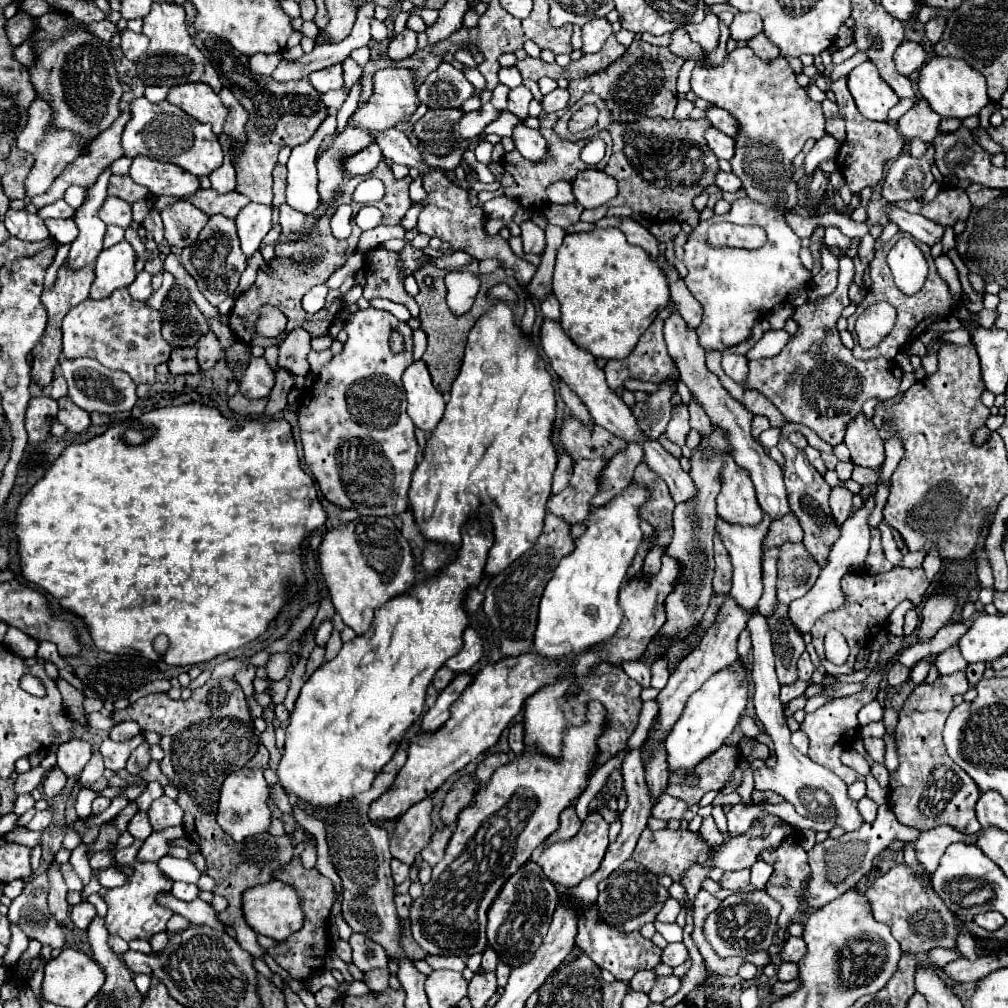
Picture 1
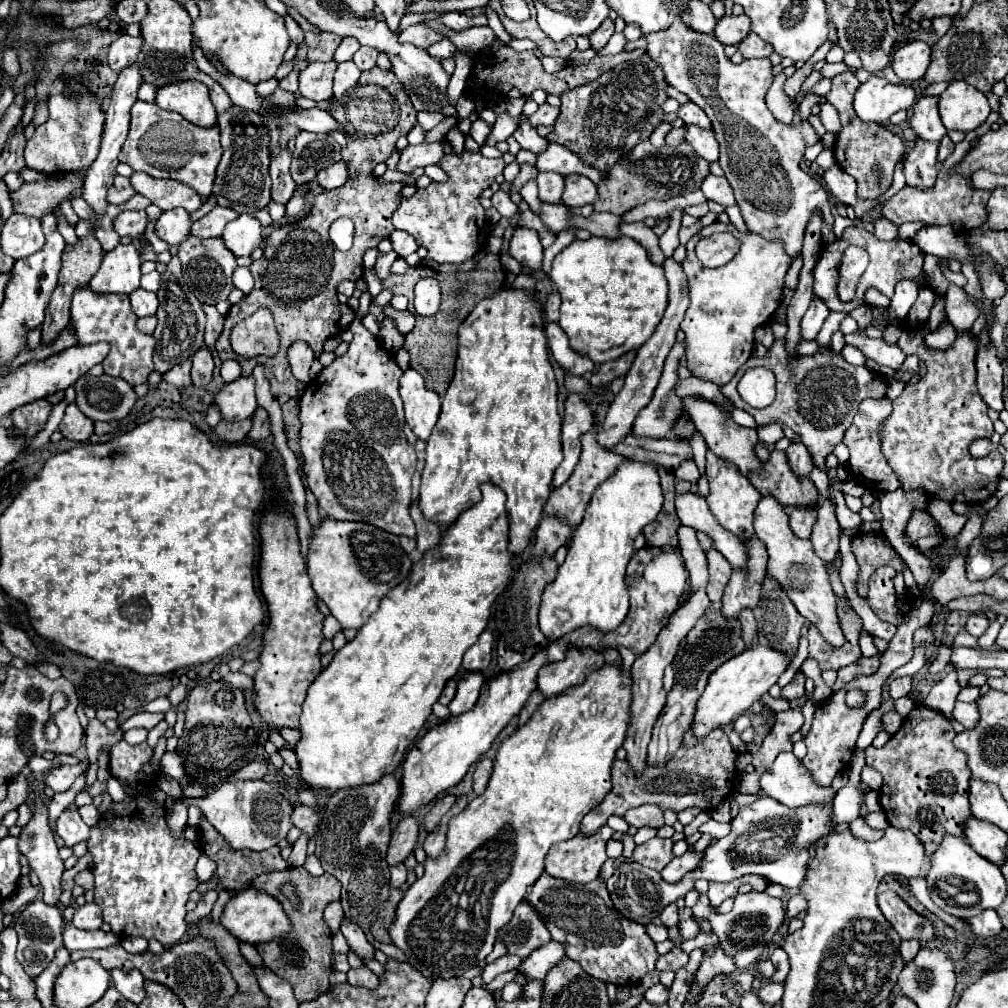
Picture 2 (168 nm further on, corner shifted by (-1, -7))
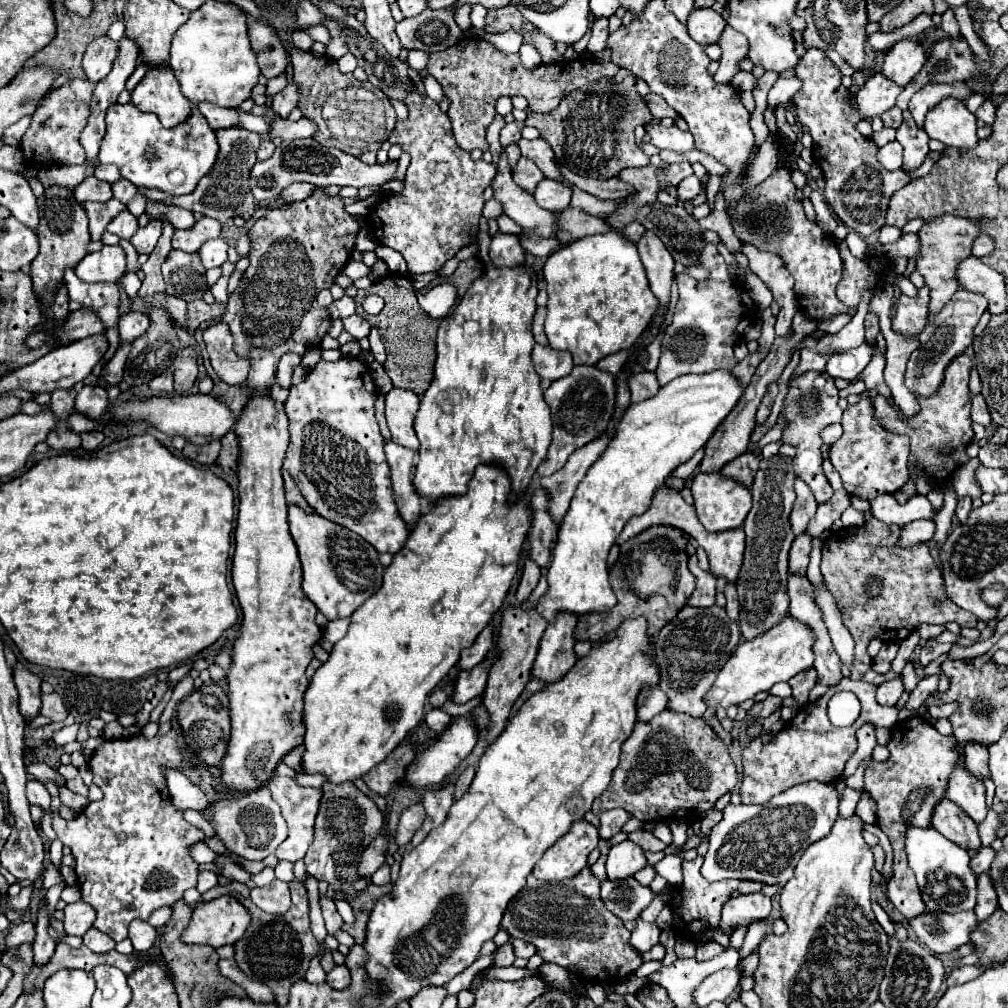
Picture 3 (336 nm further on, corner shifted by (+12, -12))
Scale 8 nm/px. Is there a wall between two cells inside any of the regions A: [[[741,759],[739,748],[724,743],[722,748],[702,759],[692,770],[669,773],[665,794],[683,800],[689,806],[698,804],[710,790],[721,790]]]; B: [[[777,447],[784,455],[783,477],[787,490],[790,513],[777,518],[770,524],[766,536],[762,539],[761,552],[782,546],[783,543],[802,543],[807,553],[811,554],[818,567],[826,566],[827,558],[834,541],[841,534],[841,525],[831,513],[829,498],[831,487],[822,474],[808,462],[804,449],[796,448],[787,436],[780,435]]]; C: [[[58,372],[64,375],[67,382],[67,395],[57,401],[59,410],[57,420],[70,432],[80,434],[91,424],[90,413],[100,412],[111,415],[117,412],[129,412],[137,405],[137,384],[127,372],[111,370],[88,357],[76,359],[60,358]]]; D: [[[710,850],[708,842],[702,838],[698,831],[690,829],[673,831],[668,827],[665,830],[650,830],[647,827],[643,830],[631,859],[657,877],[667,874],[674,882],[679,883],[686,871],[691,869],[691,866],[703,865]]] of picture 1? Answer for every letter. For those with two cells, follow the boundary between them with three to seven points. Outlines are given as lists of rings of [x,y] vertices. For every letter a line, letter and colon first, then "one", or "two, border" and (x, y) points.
A: one
B: two, border (790, 513), (797, 519), (801, 528), (801, 542)
C: two, border (66, 395), (78, 406), (89, 413)
D: one

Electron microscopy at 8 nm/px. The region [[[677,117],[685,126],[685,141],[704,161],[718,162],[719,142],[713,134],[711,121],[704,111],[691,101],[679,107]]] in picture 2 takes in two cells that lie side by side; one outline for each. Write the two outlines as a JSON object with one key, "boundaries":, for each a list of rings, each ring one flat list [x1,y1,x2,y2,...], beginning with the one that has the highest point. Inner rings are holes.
{"boundaries":[[[691,101,681,105,676,113,677,117,683,120,684,125,698,125,703,129,712,129,711,121,704,111]],[[698,125,685,126,685,141,691,145,695,153,704,161,718,162,719,142,713,134,712,129,703,129]]]}

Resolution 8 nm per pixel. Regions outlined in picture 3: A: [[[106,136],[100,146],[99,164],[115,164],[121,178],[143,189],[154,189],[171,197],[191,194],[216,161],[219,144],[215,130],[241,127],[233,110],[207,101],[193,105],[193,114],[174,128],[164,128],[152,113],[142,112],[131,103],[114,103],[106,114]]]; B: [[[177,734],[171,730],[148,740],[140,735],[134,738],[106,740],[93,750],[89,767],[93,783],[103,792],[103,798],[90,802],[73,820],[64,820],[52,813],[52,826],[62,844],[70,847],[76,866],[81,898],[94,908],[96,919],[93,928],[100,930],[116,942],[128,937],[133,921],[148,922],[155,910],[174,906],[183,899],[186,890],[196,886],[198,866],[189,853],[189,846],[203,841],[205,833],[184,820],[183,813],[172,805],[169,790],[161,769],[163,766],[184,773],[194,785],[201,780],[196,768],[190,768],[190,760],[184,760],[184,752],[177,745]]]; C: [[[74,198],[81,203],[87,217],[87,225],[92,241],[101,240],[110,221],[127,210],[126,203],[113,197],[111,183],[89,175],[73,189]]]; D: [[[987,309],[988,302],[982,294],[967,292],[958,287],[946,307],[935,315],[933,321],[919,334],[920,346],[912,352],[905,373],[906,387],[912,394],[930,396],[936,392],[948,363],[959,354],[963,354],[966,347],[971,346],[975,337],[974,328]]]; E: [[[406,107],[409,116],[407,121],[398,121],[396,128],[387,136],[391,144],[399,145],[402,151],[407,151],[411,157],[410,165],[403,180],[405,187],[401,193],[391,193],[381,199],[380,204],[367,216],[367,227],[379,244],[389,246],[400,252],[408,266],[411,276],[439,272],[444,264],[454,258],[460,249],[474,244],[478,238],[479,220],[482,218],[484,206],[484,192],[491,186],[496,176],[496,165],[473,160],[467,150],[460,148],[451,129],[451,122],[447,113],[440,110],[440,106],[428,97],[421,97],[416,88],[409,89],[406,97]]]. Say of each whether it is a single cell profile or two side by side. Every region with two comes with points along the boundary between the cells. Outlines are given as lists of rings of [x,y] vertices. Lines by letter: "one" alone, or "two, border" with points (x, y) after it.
A: two, border (197, 105), (197, 110), (214, 130)
B: one
C: two, border (113, 197), (105, 201), (86, 200), (81, 203)
D: one
E: one

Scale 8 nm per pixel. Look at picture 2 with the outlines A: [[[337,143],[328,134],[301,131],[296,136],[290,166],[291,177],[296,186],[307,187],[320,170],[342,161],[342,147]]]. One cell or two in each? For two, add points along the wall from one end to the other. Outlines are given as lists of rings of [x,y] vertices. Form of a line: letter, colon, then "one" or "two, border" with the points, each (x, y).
A: one

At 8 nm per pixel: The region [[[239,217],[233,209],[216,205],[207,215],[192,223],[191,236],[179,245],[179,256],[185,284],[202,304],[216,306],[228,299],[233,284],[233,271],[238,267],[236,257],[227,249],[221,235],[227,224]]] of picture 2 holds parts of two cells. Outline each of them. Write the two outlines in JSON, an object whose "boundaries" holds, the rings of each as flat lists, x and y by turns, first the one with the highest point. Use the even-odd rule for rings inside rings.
{"boundaries":[[[216,205,207,215,192,223,191,236,201,239,221,238,227,224,236,217,239,214,233,209]],[[190,236,179,245,179,256,185,284,202,304,216,306,219,301,228,299,233,284,233,271,238,267,236,257,227,249,222,238,201,239]]]}

